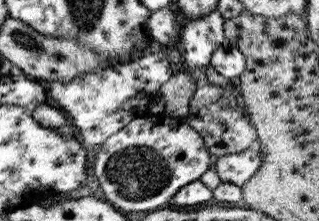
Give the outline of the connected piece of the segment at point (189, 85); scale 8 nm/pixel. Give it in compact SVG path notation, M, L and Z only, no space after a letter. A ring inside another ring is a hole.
M180 73L167 80L159 90L159 96L166 102L164 113L169 116L184 117L190 112L189 101L198 88L198 82L191 73Z

